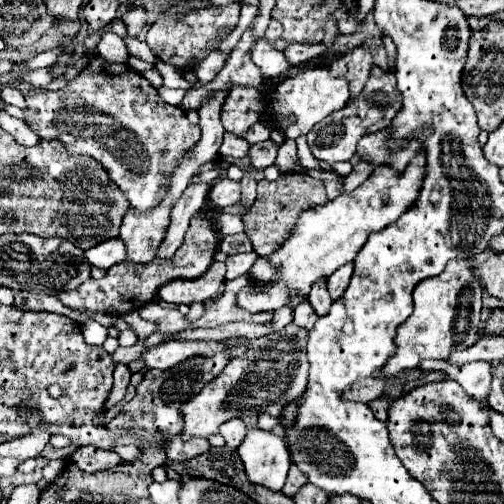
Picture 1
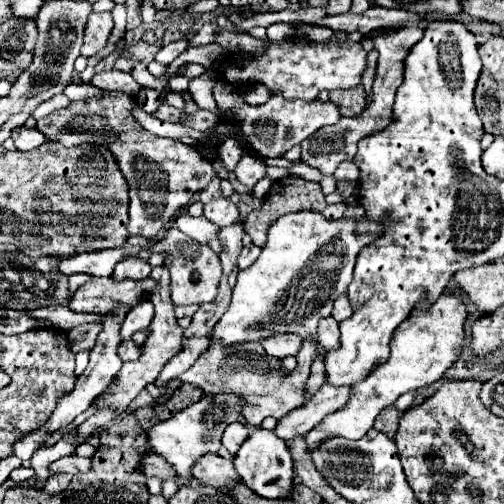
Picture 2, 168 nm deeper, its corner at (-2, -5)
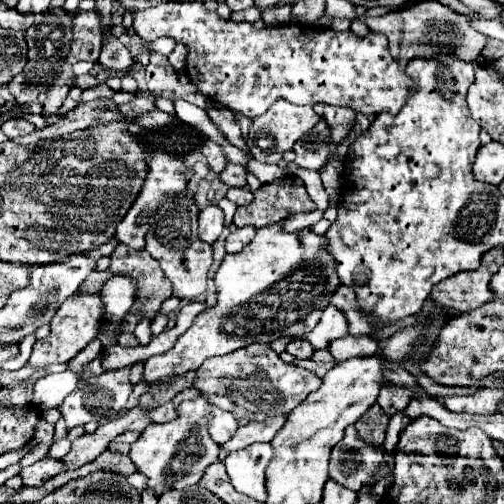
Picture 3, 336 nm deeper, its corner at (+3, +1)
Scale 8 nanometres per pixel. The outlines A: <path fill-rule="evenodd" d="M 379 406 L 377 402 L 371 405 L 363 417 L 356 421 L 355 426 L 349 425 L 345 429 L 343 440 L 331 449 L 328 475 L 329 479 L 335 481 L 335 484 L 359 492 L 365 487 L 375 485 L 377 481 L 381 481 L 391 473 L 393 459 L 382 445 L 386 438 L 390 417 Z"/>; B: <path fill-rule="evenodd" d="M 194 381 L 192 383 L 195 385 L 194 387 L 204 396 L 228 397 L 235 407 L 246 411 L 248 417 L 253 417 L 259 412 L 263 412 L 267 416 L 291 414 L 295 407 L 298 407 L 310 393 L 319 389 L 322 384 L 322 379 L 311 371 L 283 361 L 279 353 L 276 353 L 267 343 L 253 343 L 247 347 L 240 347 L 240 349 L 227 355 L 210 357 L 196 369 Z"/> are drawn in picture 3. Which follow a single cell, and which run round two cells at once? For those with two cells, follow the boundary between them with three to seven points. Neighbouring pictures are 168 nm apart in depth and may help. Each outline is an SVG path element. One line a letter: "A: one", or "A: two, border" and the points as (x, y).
A: two, border (354, 426), (364, 440), (374, 445), (381, 445)
B: one

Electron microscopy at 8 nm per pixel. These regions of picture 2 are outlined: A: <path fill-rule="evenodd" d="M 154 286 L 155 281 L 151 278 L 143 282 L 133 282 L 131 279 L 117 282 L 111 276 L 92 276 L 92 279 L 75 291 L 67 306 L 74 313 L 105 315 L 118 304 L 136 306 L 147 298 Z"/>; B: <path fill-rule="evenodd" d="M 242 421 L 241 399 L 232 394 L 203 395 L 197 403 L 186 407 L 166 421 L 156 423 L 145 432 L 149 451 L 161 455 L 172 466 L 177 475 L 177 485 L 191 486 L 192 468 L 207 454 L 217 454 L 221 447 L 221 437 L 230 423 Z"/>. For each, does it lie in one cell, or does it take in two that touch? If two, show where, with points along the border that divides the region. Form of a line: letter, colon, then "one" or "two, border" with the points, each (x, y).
A: one
B: one

